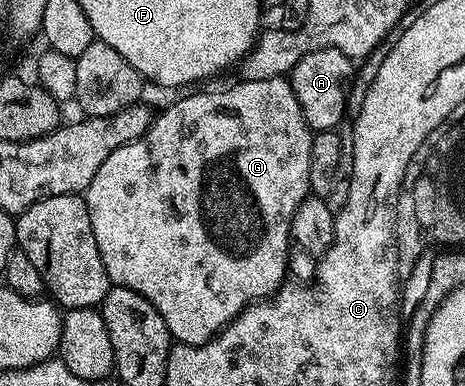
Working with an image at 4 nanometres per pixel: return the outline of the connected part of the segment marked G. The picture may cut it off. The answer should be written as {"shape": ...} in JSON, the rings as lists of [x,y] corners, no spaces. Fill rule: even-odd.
{"shape":[[[275,76],[269,80],[245,80],[228,88],[225,92],[196,92],[193,96],[184,96],[177,104],[169,106],[165,112],[157,111],[152,124],[138,140],[118,146],[98,166],[88,191],[83,193],[90,214],[90,226],[94,230],[94,242],[98,242],[98,254],[102,254],[102,266],[106,266],[109,281],[117,288],[129,288],[142,298],[146,298],[162,314],[168,332],[178,344],[205,344],[221,332],[250,304],[265,299],[280,289],[285,283],[284,271],[290,264],[289,240],[291,224],[299,206],[310,195],[310,150],[313,131],[309,128],[298,106],[291,83],[287,79]]]}

